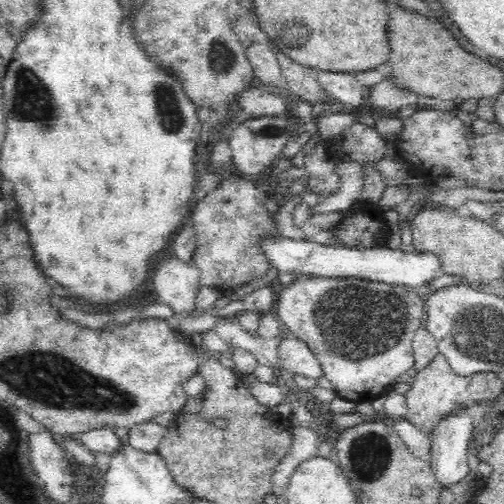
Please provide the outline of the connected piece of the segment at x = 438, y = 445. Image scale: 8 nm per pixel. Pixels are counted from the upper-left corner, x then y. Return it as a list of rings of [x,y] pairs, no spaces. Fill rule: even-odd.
[[[466,410],[448,414],[432,432],[431,467],[435,482],[446,490],[464,481],[468,469],[469,446],[473,438],[473,419]]]

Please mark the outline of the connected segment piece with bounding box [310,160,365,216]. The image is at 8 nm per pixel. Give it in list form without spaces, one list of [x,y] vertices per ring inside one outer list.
[[[346,160],[337,164],[335,170],[341,183],[340,189],[328,198],[321,198],[319,204],[314,204],[310,210],[312,216],[335,211],[344,212],[359,201],[360,193],[365,188],[363,166],[354,160]]]

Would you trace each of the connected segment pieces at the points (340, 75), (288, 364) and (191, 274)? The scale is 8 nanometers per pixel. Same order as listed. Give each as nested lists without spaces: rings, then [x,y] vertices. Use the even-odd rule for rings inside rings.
[[[319,71],[317,75],[320,86],[329,94],[332,94],[339,104],[357,110],[367,104],[367,91],[357,79],[355,73]]]
[[[286,334],[281,339],[277,351],[286,372],[293,375],[300,374],[315,380],[324,376],[325,372],[321,367],[321,361],[303,340]]]
[[[166,258],[156,264],[151,278],[156,294],[172,308],[175,316],[180,318],[188,312],[192,316],[192,310],[198,309],[197,294],[202,285],[199,269],[193,264]]]

